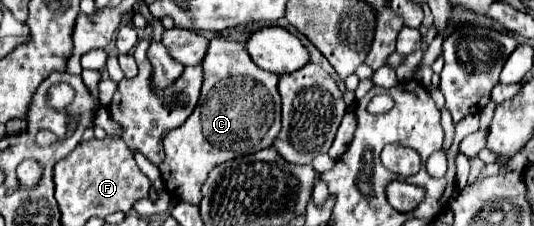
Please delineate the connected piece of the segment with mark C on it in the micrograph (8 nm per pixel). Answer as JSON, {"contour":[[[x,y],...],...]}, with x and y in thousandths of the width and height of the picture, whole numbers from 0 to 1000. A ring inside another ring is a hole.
{"contour":[[[397,173],[378,261],[378,305],[382,376],[375,447],[345,553],[307,606],[311,695],[296,730],[311,845],[326,881],[363,907],[375,898],[375,827],[401,730],[506,650],[524,588],[521,341],[487,305],[457,199],[427,173]]]}

